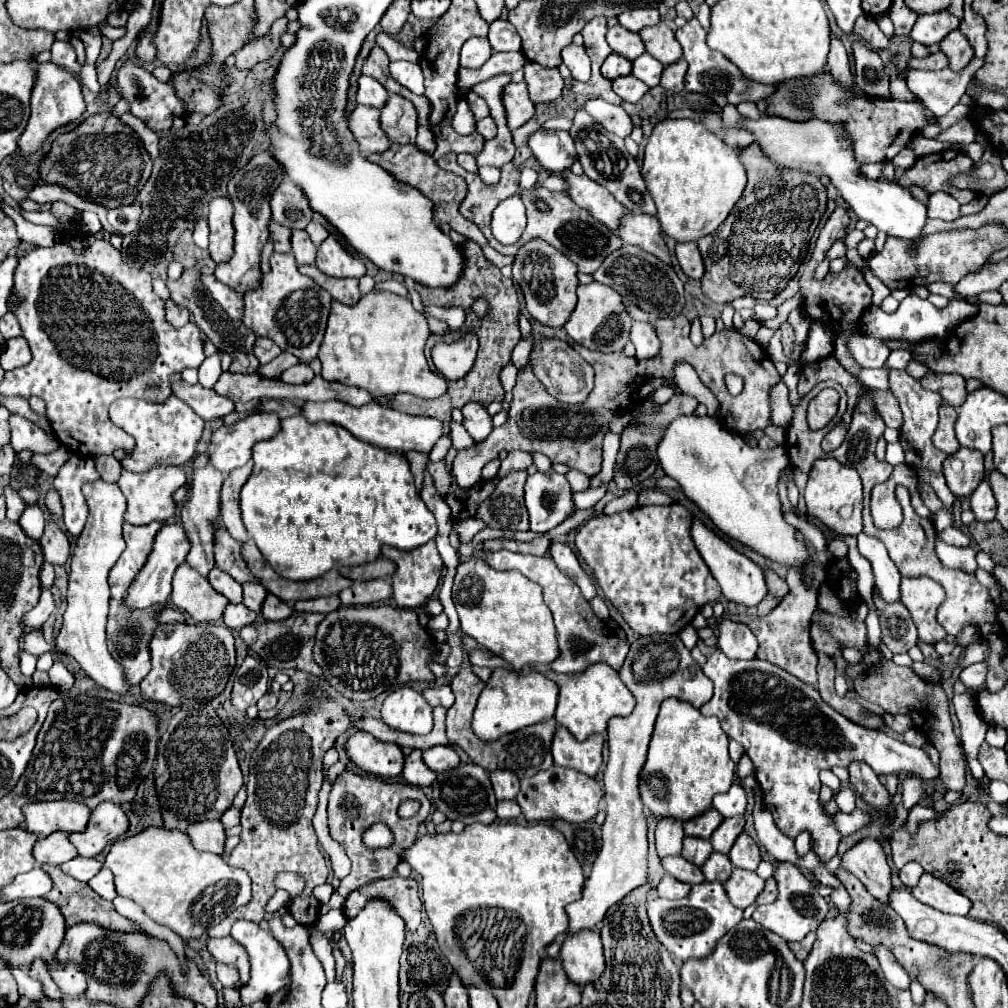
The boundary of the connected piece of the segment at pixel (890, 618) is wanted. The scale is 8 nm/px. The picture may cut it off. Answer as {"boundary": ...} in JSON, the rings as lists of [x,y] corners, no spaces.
{"boundary":[[[877,598],[875,606],[879,612],[883,642],[893,654],[907,652],[911,646],[917,644],[915,624],[909,616],[909,610],[903,604],[885,604]]]}

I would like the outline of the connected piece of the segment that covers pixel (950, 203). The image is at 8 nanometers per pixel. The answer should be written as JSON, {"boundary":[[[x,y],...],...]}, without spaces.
{"boundary":[[[933,192],[929,216],[941,218],[941,220],[955,220],[955,218],[959,218],[959,202],[947,192]]]}

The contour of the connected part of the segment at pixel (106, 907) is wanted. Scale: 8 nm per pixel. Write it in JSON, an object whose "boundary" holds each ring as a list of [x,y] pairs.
{"boundary":[[[45,864],[43,868],[49,872],[49,876],[51,876],[51,880],[53,880],[53,890],[51,890],[45,898],[49,898],[51,902],[55,902],[55,904],[61,908],[67,926],[81,924],[81,922],[93,922],[93,924],[97,924],[97,926],[101,926],[101,928],[105,928],[105,930],[115,930],[115,932],[125,932],[125,934],[143,932],[137,922],[131,922],[131,920],[123,918],[121,914],[117,914],[115,908],[113,908],[113,904],[107,902],[107,900],[103,900],[101,896],[97,896],[85,882],[77,882],[75,878],[63,874],[59,866],[49,866],[49,864]]]}

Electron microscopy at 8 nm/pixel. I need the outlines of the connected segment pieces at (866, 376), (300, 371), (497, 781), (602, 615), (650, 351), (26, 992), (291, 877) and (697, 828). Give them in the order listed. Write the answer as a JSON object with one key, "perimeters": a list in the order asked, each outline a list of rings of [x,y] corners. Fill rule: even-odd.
{"perimeters":[[[[861,368],[857,378],[861,384],[869,386],[869,388],[881,388],[881,390],[889,390],[889,382],[887,382],[887,368],[879,368],[879,370],[869,370],[869,368]]],[[[295,364],[281,374],[281,380],[287,384],[307,384],[313,380],[313,370],[309,364]]],[[[493,770],[491,784],[497,800],[511,800],[519,792],[519,778],[509,770]]],[[[596,596],[590,600],[590,605],[595,615],[602,621],[606,622],[610,618],[607,605],[599,596]]],[[[633,322],[631,342],[637,348],[637,358],[639,360],[651,360],[653,356],[657,356],[659,348],[661,348],[657,332],[649,322]]],[[[10,964],[8,966],[17,982],[21,997],[26,997],[35,1002],[41,999],[48,999],[43,993],[41,983],[30,978],[25,970],[12,967]]],[[[281,872],[281,874],[277,876],[275,884],[277,884],[277,888],[287,890],[287,892],[291,894],[291,898],[297,896],[297,894],[301,894],[301,890],[303,890],[303,886],[305,886],[303,878],[301,878],[299,874],[293,874],[293,872]]],[[[709,808],[705,814],[687,820],[685,822],[685,836],[697,836],[697,838],[709,838],[713,834],[713,830],[723,822],[723,816],[715,810]]]]}

